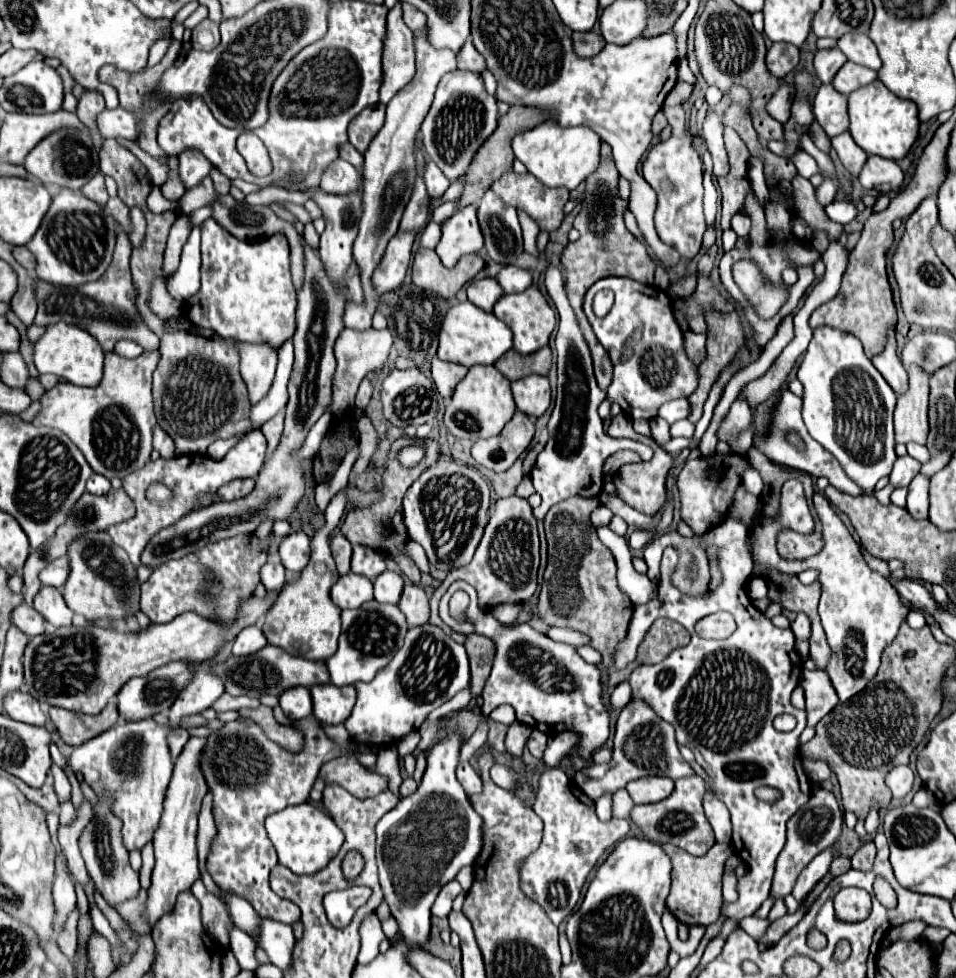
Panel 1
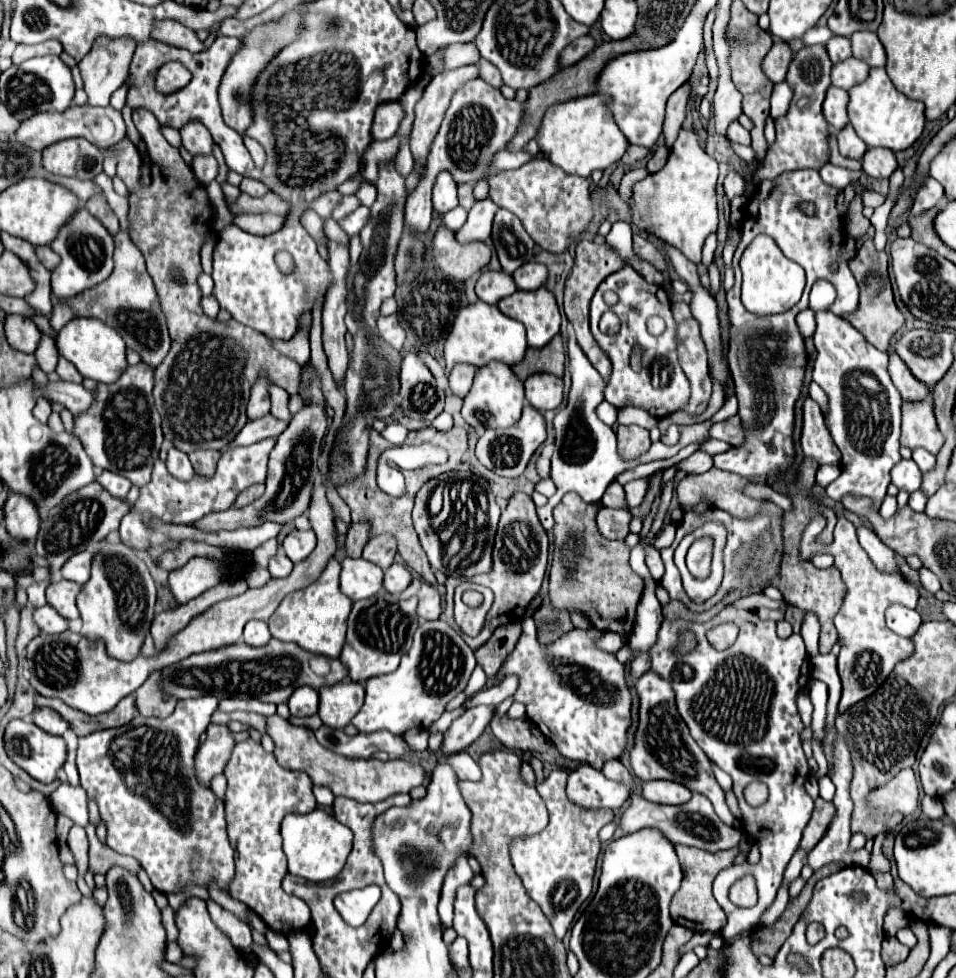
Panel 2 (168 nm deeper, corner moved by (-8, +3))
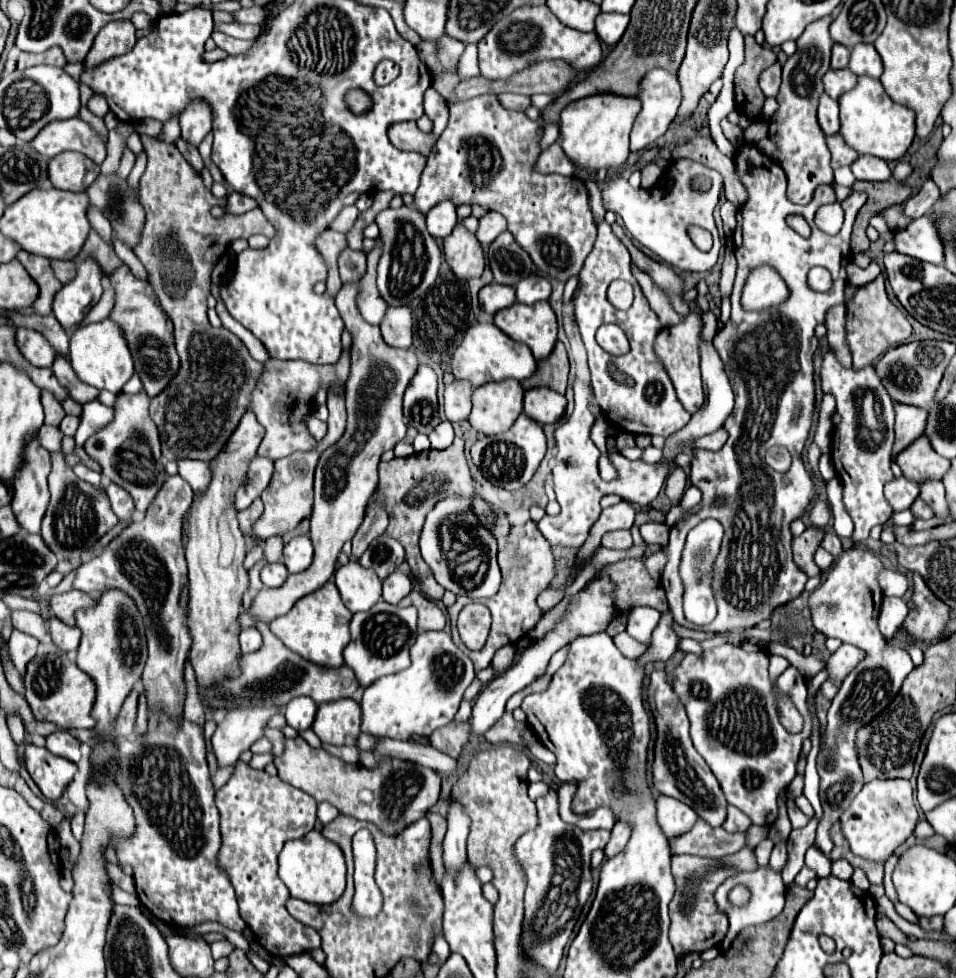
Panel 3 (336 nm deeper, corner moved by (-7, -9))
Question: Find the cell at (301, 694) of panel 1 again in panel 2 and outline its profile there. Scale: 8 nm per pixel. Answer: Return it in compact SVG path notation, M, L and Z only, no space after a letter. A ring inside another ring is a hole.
M297 687L297 691L289 699L289 709L291 709L291 715L295 717L315 715L317 705L319 705L319 695L313 687Z

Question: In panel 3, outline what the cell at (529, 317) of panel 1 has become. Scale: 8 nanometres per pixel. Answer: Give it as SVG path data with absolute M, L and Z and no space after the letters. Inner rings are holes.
M548 301L534 305L514 303L512 307L498 311L494 323L514 341L526 343L538 361L556 345L556 315Z

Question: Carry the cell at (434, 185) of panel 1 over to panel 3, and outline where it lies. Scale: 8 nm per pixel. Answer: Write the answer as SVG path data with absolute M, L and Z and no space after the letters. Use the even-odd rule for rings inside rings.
M440 201L426 215L428 231L438 239L444 239L446 235L450 235L456 223L458 223L458 217L456 217L456 207L452 201Z

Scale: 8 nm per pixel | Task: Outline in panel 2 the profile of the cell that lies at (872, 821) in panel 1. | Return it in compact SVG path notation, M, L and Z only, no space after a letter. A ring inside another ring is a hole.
M880 834L874 839L874 845L871 852L870 863L868 865L868 870L872 874L877 872L887 872L890 871L890 863L886 857L882 854L881 847L883 844L884 835Z

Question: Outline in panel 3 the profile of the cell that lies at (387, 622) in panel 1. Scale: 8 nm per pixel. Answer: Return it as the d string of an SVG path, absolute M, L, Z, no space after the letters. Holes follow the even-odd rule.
M378 601L370 611L354 613L350 621L350 643L344 649L344 663L354 671L360 687L372 685L384 675L398 673L410 665L408 649L416 641L416 607L400 609L386 601Z

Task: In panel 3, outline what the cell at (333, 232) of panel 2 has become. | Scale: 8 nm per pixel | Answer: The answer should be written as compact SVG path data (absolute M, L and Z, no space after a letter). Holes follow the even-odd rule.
M346 247L338 257L338 267L340 267L342 283L348 283L350 279L354 281L366 271L366 255L362 251L354 251Z

